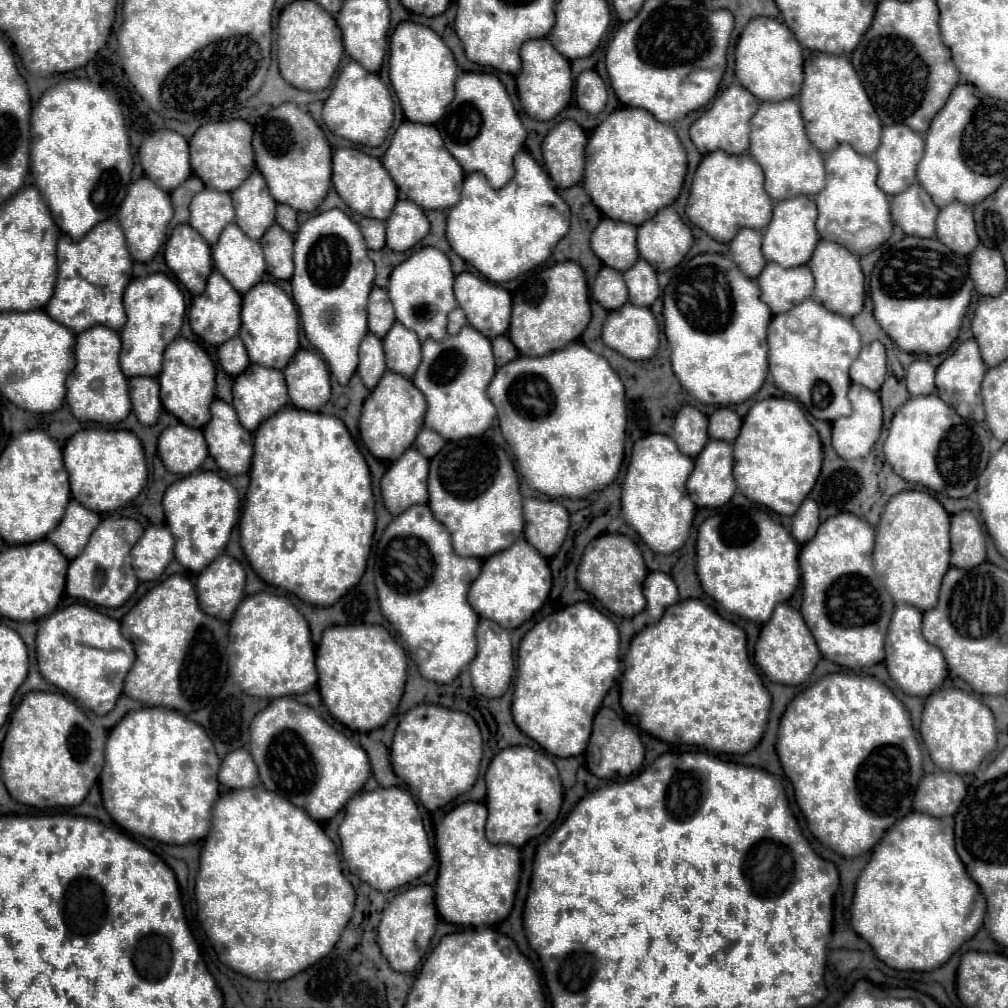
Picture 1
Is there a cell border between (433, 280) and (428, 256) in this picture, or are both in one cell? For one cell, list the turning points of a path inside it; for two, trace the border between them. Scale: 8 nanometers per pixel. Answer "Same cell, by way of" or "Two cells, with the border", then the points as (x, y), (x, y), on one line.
Same cell, by way of (424, 268)

